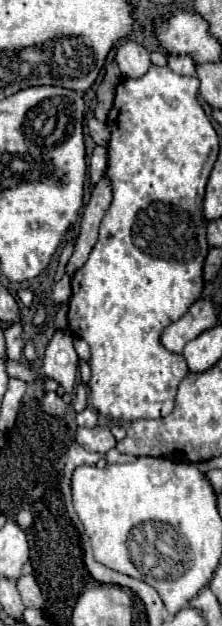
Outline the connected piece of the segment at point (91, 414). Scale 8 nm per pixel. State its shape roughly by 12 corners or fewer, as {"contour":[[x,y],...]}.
{"contour":[[86,408],[76,416],[78,426],[94,428],[98,414]]}

